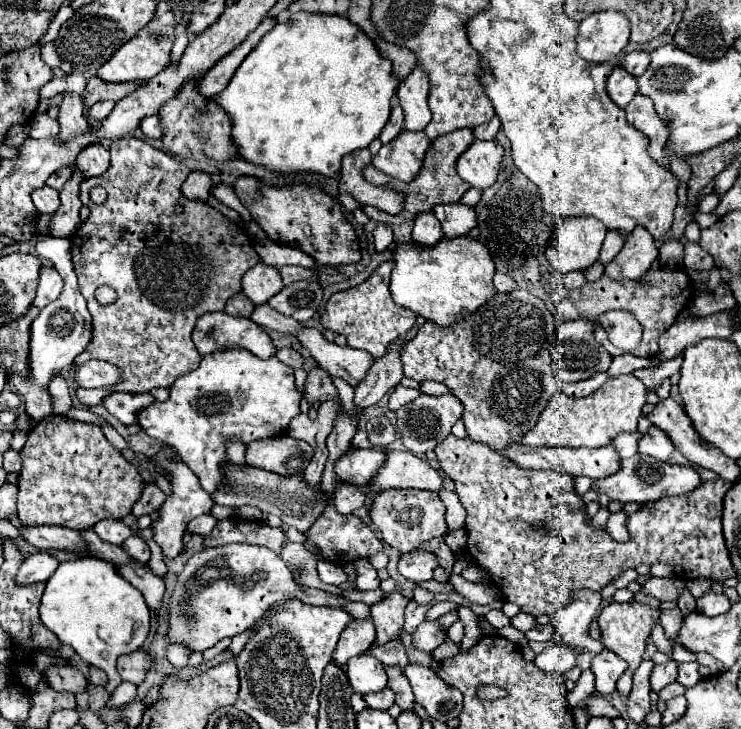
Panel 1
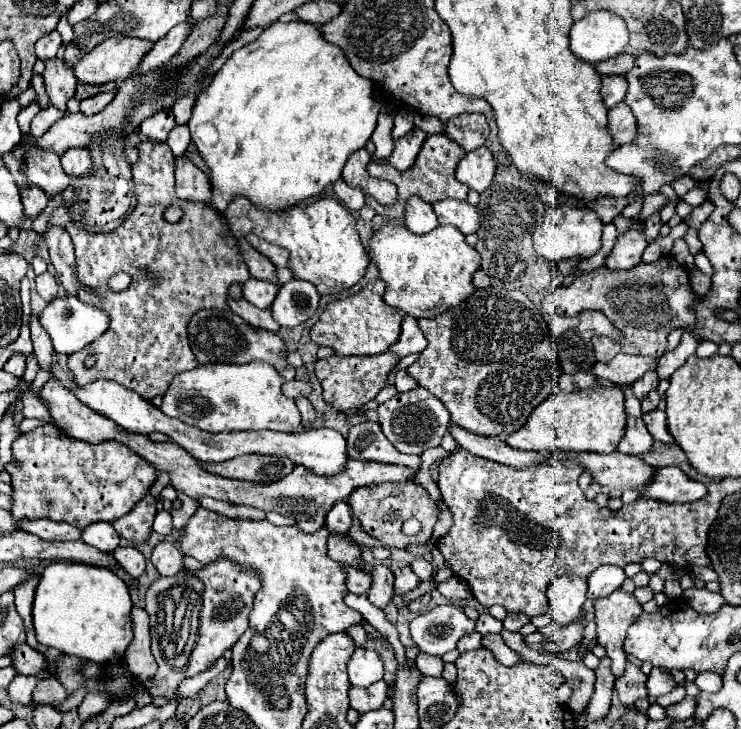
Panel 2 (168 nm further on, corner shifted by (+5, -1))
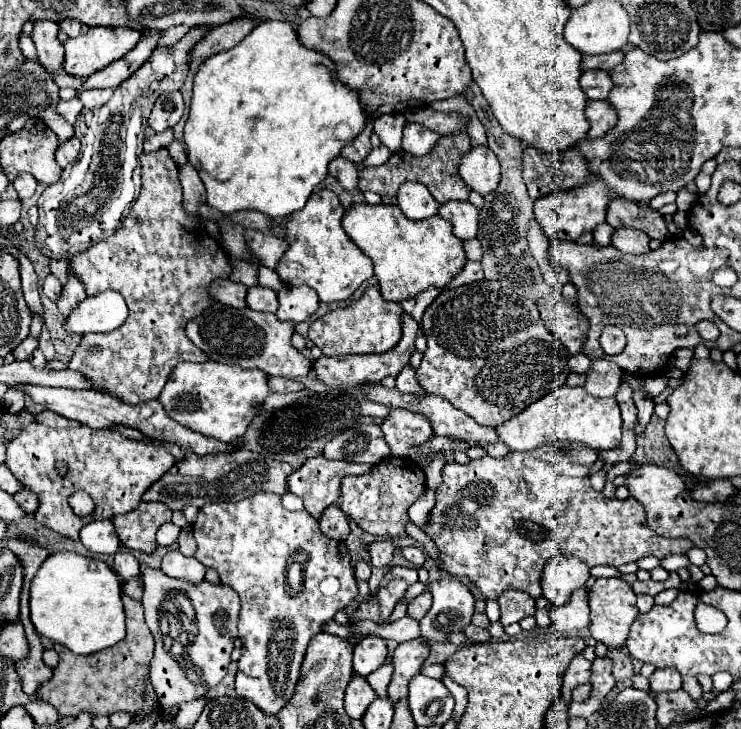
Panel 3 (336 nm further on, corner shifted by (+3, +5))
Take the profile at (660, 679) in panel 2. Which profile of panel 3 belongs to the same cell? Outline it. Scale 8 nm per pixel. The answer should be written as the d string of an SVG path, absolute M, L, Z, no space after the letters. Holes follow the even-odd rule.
M672 668L656 670L648 680L650 680L650 688L652 688L652 692L678 690L680 684L682 684L682 676L680 676L676 670L672 670Z

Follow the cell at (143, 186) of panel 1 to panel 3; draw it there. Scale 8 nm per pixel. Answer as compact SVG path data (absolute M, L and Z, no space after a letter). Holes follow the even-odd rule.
M160 148L152 154L140 154L140 166L142 166L140 198L134 202L134 206L132 206L130 214L124 218L122 226L108 240L98 242L70 258L72 270L76 274L82 274L87 296L96 296L104 290L120 290L120 294L126 298L130 314L128 314L125 323L112 332L82 336L82 342L78 344L78 348L68 364L53 359L48 360L45 366L55 370L78 370L86 378L92 378L92 382L96 382L96 386L100 386L102 390L108 390L110 394L118 396L120 400L124 400L128 404L140 404L140 402L158 398L178 362L184 362L184 360L206 362L208 360L208 356L188 340L184 326L190 318L198 316L204 308L208 308L216 302L210 296L208 286L216 278L228 278L232 272L230 258L224 252L224 248L220 246L220 242L216 244L216 240L202 228L200 220L190 216L184 210L182 190L180 190L180 182L178 182L178 166L172 160L172 156L168 154L168 150ZM94 344L100 346L100 350L92 354L92 352L88 352L88 348Z

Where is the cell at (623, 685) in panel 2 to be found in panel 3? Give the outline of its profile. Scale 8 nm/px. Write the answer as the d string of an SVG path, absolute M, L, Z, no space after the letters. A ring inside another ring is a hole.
M610 650L608 658L614 660L614 678L616 680L632 680L636 676L632 658L628 654L624 654L622 650Z

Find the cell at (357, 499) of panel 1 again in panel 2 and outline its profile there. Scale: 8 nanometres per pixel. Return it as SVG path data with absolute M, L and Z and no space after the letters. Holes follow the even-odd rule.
M336 502L332 506L332 510L326 516L326 524L324 524L330 534L348 534L350 526L352 526L352 512L348 508L346 502Z

